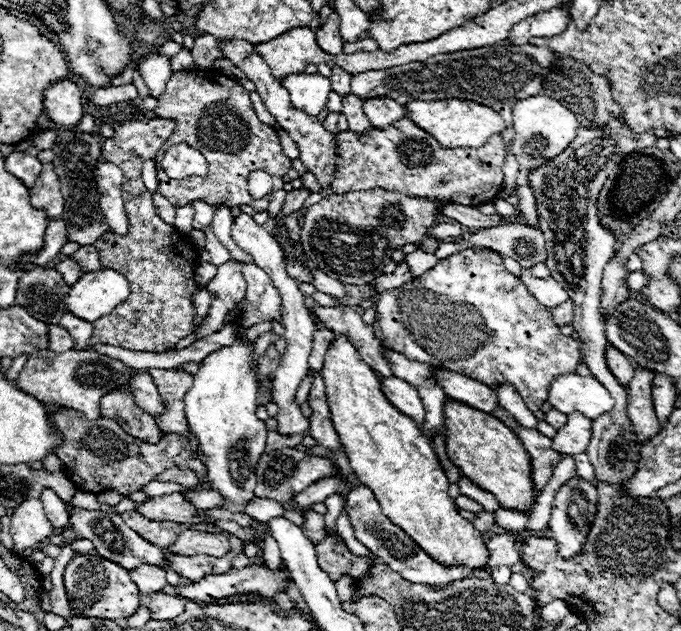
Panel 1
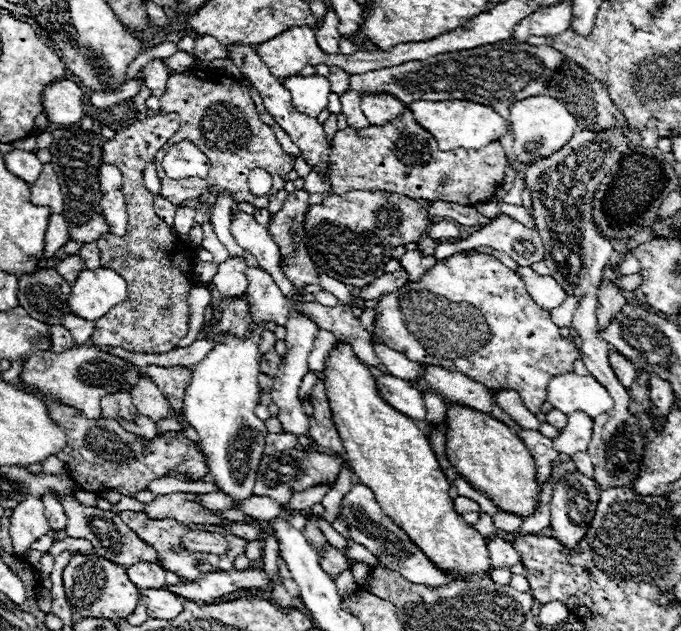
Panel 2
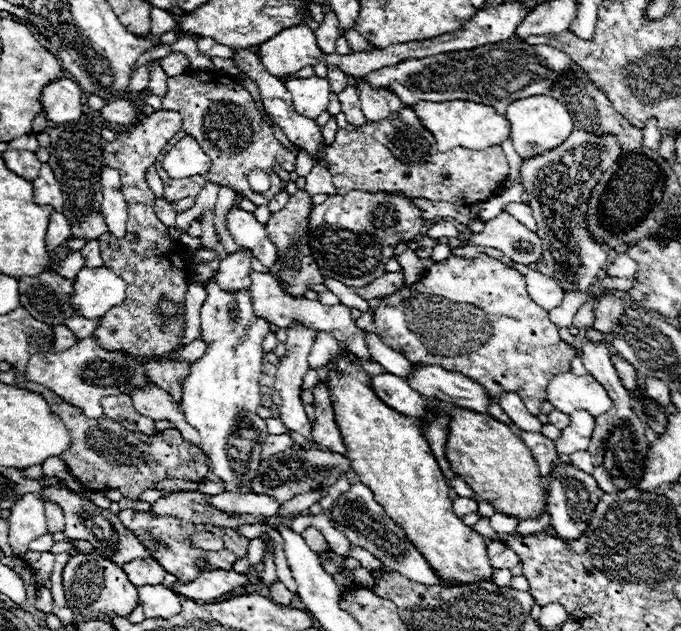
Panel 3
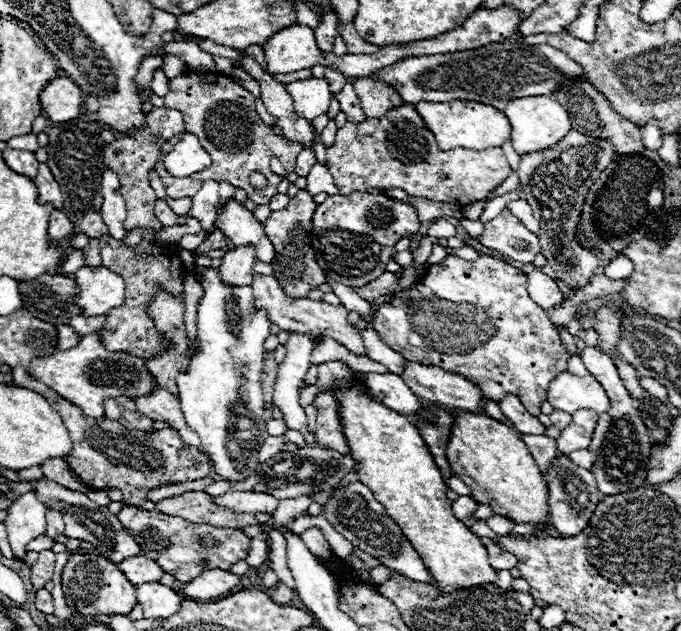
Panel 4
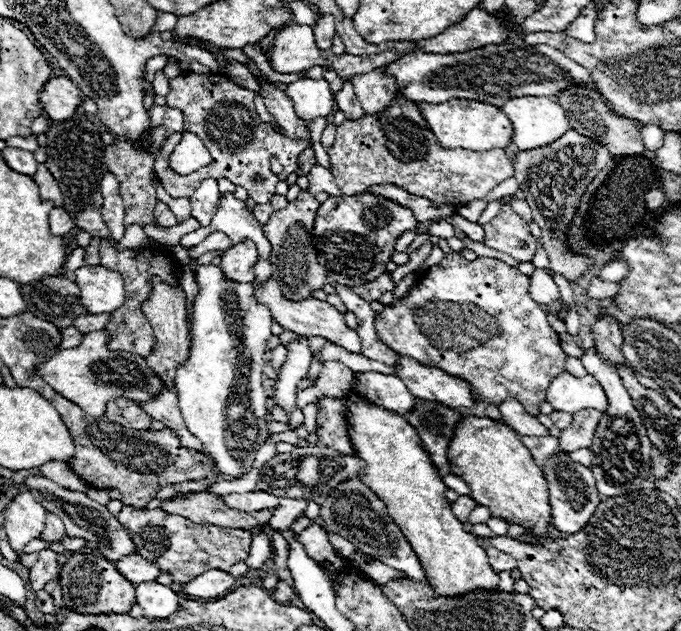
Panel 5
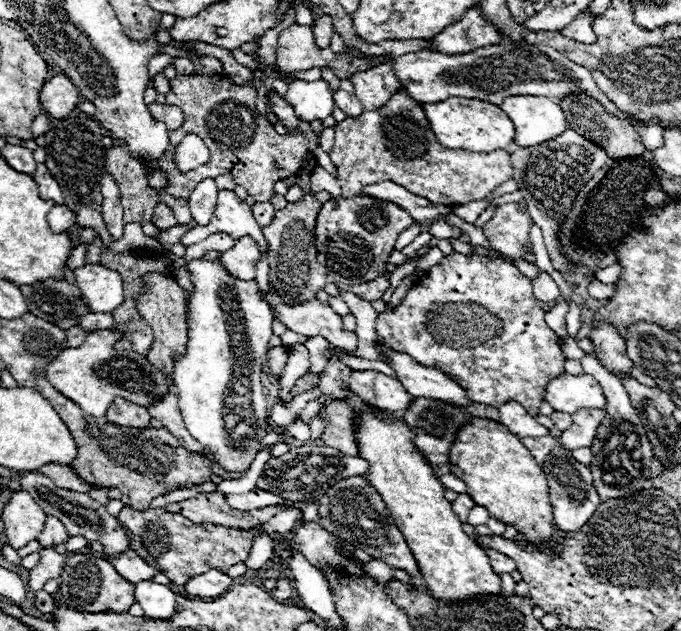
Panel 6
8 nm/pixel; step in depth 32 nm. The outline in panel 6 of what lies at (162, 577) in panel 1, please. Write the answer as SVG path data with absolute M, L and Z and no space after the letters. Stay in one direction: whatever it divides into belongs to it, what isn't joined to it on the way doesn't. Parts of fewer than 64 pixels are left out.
M128 550L126 554L120 554L118 558L108 558L108 560L114 562L114 568L118 570L118 574L122 574L132 584L138 584L142 580L152 580L158 574L158 570L150 566L146 560L142 560L134 550Z

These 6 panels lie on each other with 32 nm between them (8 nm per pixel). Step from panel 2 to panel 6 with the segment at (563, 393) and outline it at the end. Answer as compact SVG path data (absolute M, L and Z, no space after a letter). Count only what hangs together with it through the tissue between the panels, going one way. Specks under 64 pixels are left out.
M560 374L556 376L548 386L544 400L558 412L574 414L582 408L606 408L606 396L600 388L600 384L584 374L584 376L572 376L572 374Z

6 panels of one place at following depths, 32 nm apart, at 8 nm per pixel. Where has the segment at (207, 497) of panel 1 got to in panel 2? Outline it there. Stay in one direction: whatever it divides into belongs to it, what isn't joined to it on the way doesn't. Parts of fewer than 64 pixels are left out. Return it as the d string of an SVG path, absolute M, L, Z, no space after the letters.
M208 492L208 494L198 494L200 506L210 508L210 510L226 510L232 508L232 500L230 496L222 494L222 492Z

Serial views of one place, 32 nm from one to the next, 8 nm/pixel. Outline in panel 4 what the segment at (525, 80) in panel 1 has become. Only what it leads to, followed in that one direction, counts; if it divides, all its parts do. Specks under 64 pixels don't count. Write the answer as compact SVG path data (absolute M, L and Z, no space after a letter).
M518 34L506 42L494 46L482 46L478 50L464 50L454 54L436 54L422 58L404 58L394 66L378 70L374 76L378 82L392 84L400 98L408 104L416 102L448 102L448 100L474 100L490 104L504 112L506 104L514 98L552 94L566 78L582 76L584 70L572 62L562 50L548 44L530 46Z

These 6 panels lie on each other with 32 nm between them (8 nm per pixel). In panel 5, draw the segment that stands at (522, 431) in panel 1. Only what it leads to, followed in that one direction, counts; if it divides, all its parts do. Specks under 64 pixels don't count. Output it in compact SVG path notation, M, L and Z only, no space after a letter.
M524 436L522 442L532 452L534 460L540 468L554 454L554 450L558 450L558 438L552 438L552 436Z

